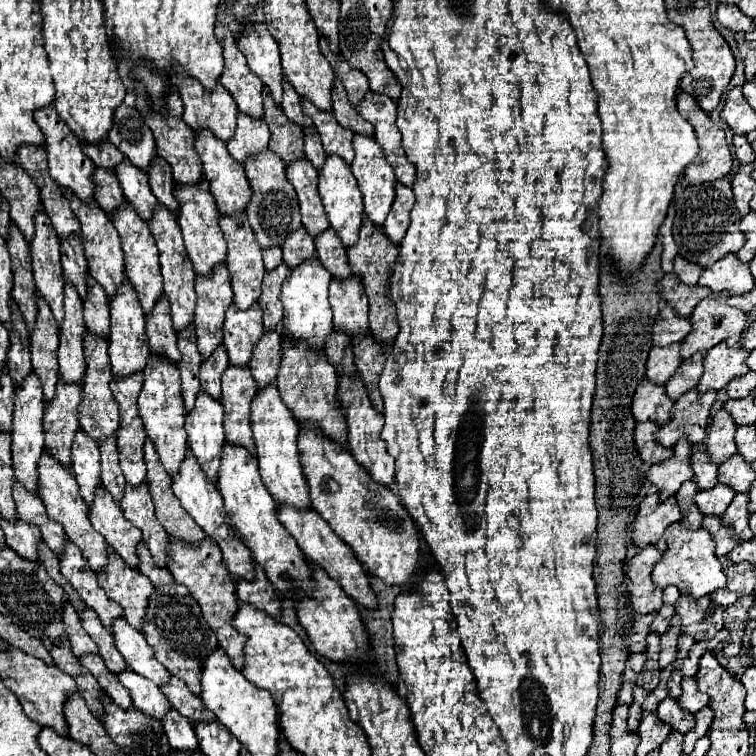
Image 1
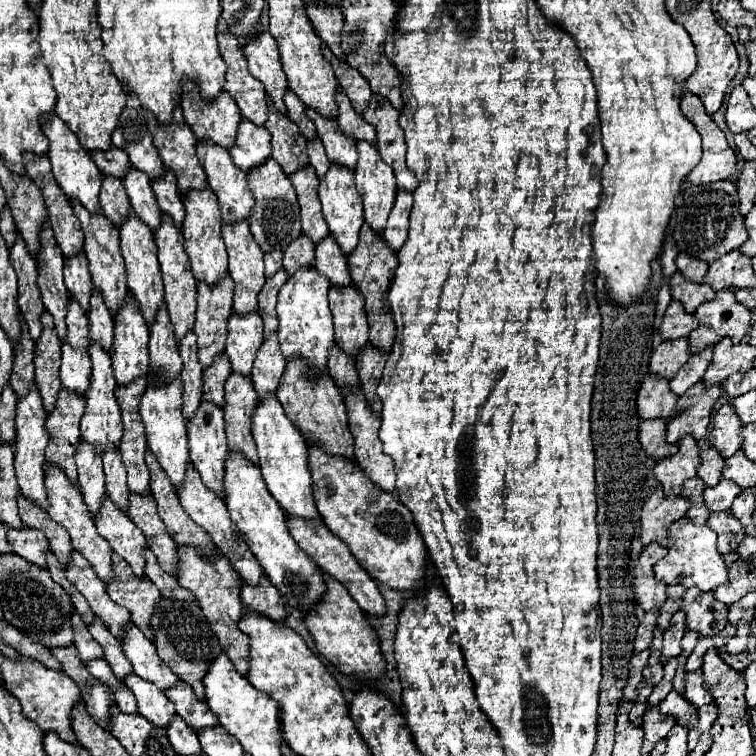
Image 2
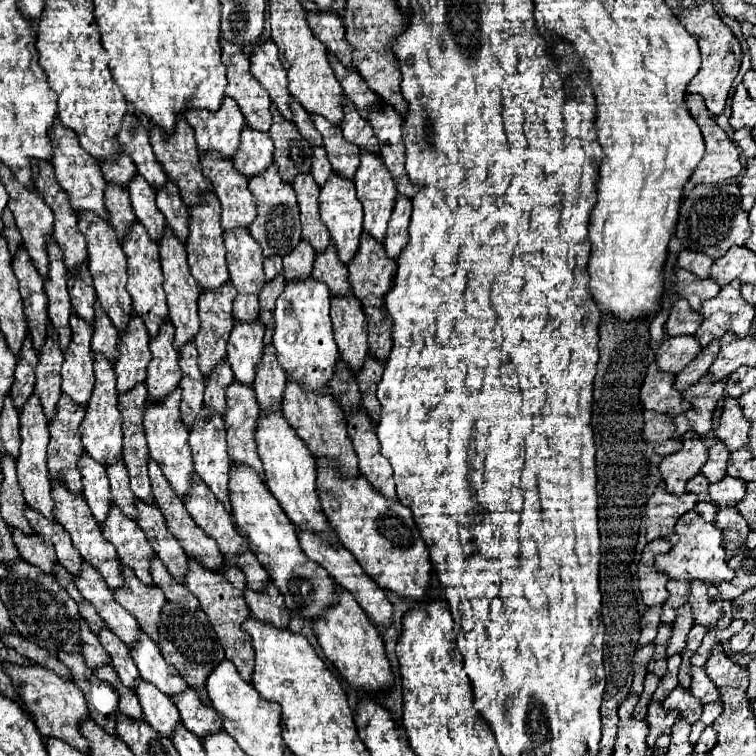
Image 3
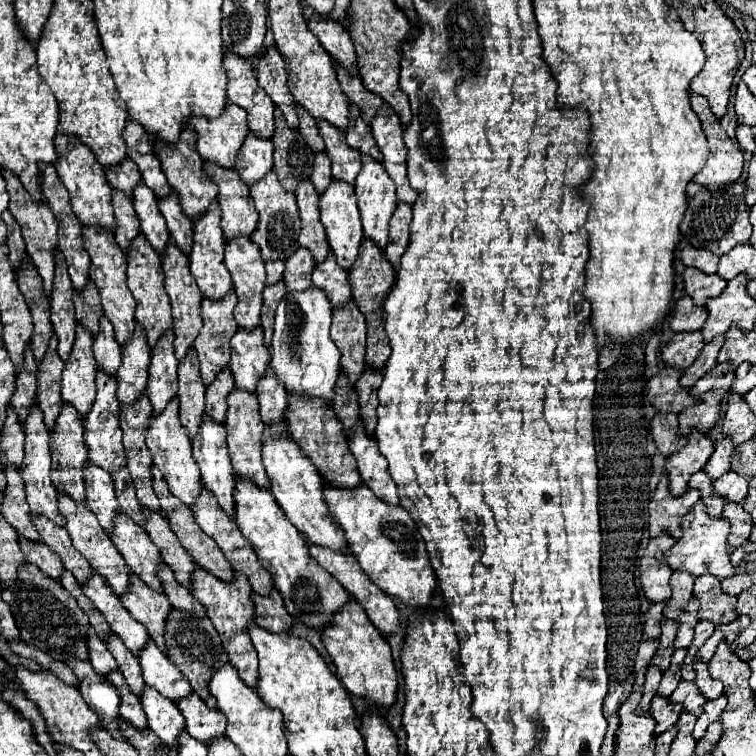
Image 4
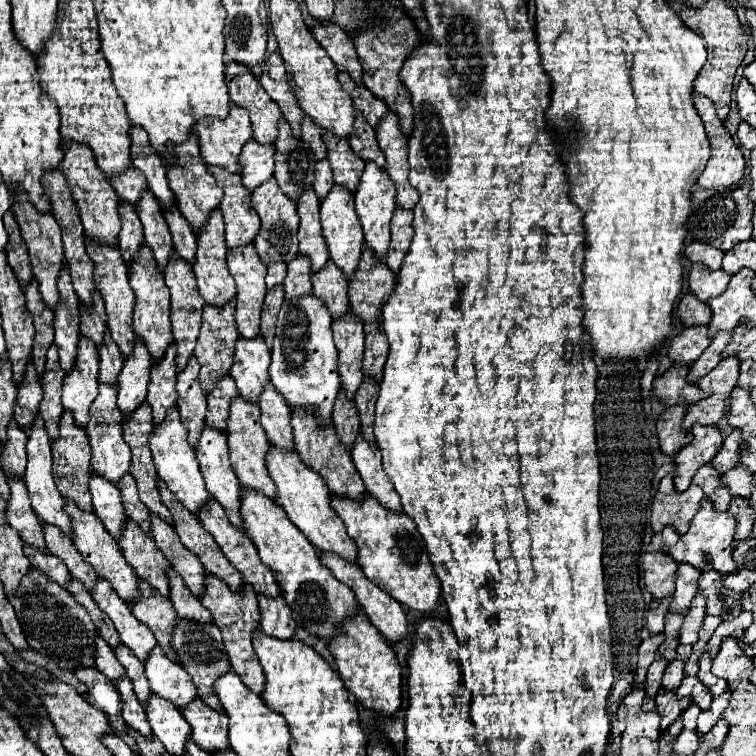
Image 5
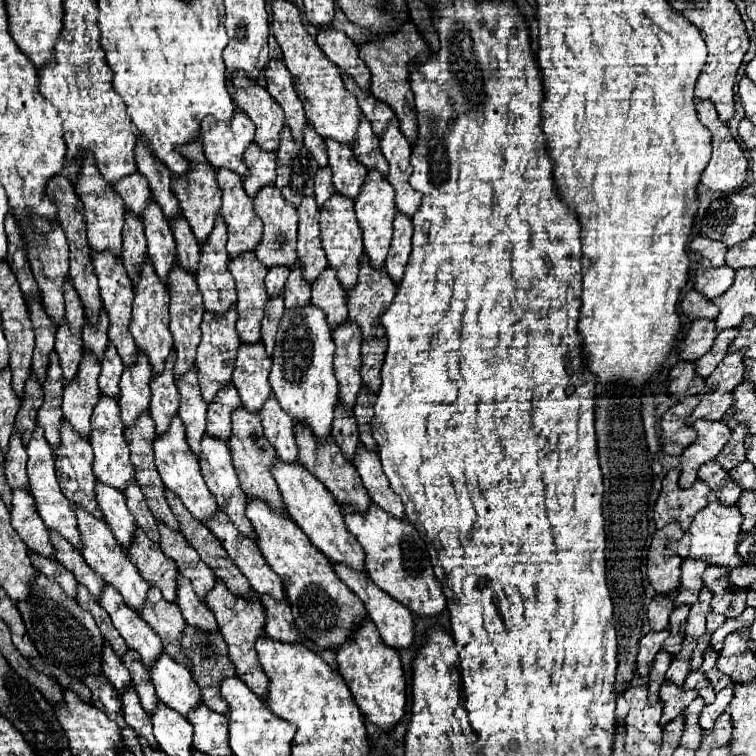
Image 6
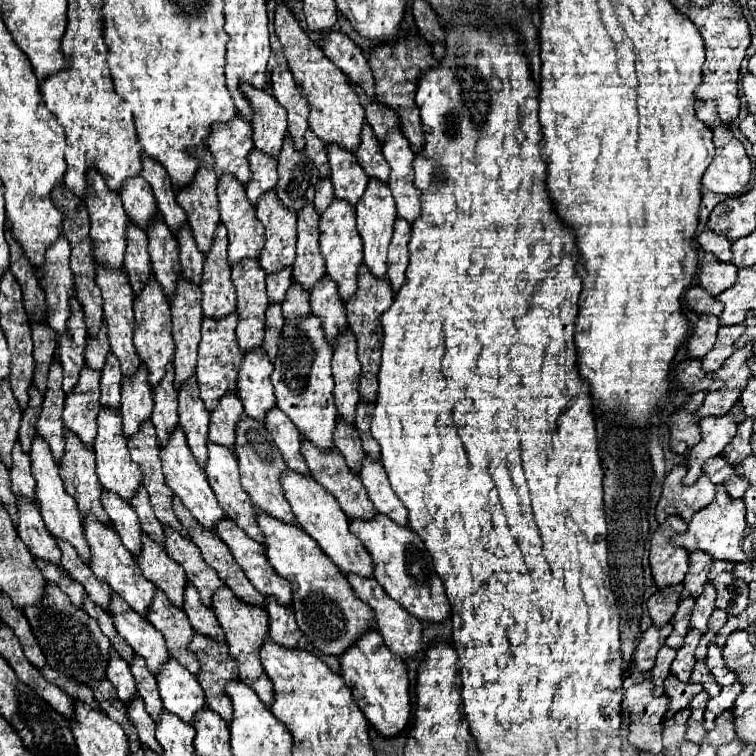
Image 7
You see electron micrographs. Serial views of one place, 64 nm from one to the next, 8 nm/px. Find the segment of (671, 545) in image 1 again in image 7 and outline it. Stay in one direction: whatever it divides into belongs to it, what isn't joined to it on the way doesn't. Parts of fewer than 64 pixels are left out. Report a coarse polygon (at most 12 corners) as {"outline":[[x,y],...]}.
{"outline":[[726,486],[674,544],[746,562],[746,506]]}

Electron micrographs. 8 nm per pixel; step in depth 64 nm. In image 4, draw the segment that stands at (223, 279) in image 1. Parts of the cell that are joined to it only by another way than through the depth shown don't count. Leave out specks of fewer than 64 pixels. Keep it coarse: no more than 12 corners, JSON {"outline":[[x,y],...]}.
{"outline":[[236,294],[202,300],[194,340],[200,376],[210,386],[228,368],[238,330]]}

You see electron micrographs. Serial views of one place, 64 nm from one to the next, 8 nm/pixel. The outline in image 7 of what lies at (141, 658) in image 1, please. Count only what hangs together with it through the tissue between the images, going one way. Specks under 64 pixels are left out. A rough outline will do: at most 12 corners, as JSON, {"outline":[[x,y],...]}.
{"outline":[[174,658],[156,676],[164,708],[188,724],[206,706]]}

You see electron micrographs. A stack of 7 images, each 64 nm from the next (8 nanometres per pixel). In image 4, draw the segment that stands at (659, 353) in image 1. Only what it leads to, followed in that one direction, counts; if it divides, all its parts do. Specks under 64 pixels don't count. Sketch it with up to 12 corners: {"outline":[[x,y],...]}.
{"outline":[[700,330],[678,332],[662,348],[668,366],[686,370],[706,342]]}

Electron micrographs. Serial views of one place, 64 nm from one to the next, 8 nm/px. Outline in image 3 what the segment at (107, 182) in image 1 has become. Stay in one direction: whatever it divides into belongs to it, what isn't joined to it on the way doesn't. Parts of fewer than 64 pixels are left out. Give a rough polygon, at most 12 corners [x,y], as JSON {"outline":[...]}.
{"outline":[[106,188],[110,224],[122,242],[136,222],[128,190]]}

